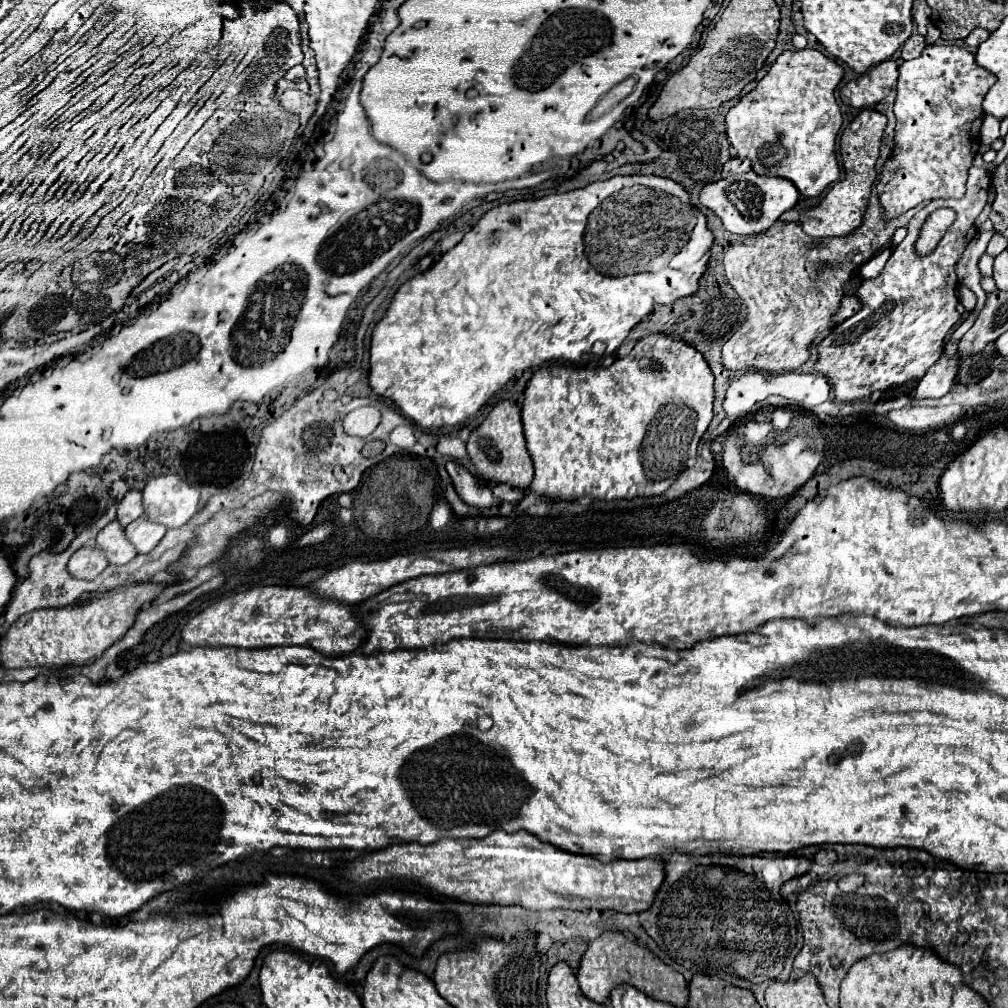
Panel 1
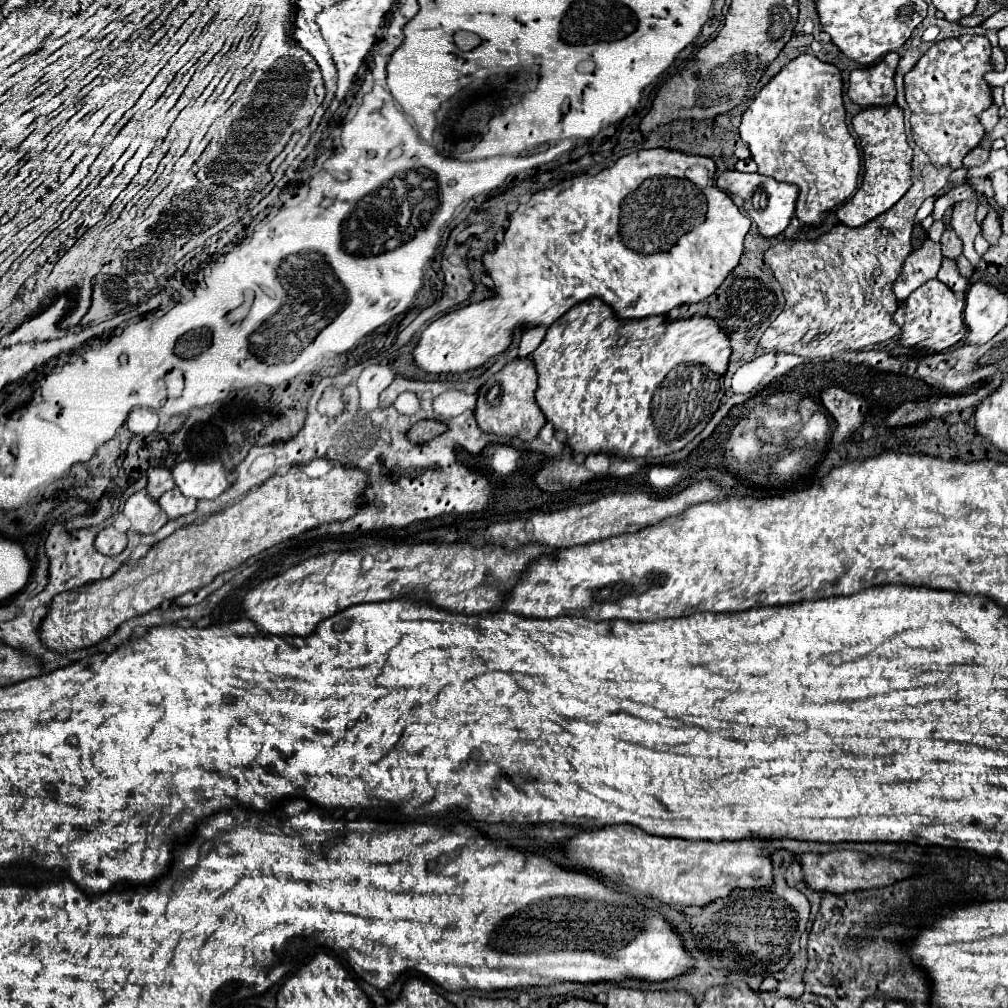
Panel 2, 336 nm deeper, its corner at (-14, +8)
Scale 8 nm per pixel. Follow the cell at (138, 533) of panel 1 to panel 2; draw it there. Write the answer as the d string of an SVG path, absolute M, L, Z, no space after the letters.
M178 487L166 491L160 499L158 499L162 511L168 515L168 519L178 519L182 515L190 515L196 509L196 501L192 497L184 497Z

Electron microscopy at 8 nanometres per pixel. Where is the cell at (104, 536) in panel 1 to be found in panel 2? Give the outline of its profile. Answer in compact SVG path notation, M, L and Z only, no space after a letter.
M140 489L128 497L124 505L124 515L130 519L132 531L136 533L154 533L168 521L158 501L150 499L146 489Z

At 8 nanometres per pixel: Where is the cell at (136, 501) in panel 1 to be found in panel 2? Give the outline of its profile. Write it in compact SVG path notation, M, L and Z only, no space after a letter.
M150 467L148 469L148 493L158 499L162 493L174 489L174 479L172 479L172 473L170 469L164 469L164 467Z

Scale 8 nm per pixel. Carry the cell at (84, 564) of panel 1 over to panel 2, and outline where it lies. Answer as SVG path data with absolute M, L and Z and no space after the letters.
M112 525L102 529L98 535L96 535L96 551L102 553L102 555L108 555L108 557L114 557L114 555L120 555L126 547L126 533L120 533L116 531Z

